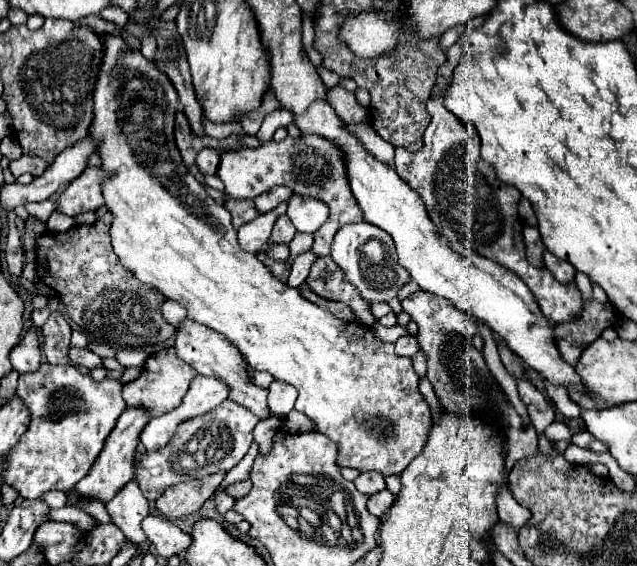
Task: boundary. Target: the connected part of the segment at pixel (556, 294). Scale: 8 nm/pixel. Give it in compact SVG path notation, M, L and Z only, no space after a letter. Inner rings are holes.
M442 95L428 101L428 113L432 115L432 121L424 133L424 149L410 153L396 147L394 165L398 175L424 199L426 211L436 223L436 229L448 239L456 253L462 251L464 243L470 251L516 273L528 285L540 311L552 325L576 319L582 311L582 295L576 283L558 283L546 267L538 269L528 263L522 243L522 223L518 217L518 201L522 195L514 187L496 179L494 167L482 161L478 133L446 111Z

